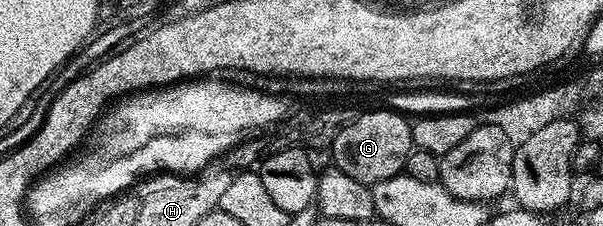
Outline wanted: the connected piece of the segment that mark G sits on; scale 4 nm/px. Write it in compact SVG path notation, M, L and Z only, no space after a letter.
M388 108L369 110L366 114L357 114L334 136L331 145L332 165L372 188L379 180L402 173L407 156L414 149L413 128L406 115Z

